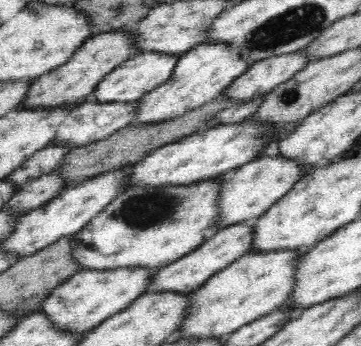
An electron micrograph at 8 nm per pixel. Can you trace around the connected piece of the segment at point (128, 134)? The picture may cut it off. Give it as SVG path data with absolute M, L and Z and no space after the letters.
M220 95L214 101L202 105L201 108L193 109L176 119L165 121L158 125L124 126L108 137L88 143L88 145L82 147L72 148L63 155L62 161L58 163L58 167L56 167L53 173L60 178L60 182L62 182L60 186L69 188L80 185L83 181L92 179L101 173L127 169L130 165L146 157L153 149L168 145L193 134L202 121L210 119L214 113L218 113L224 107L226 107L225 101L222 95Z

